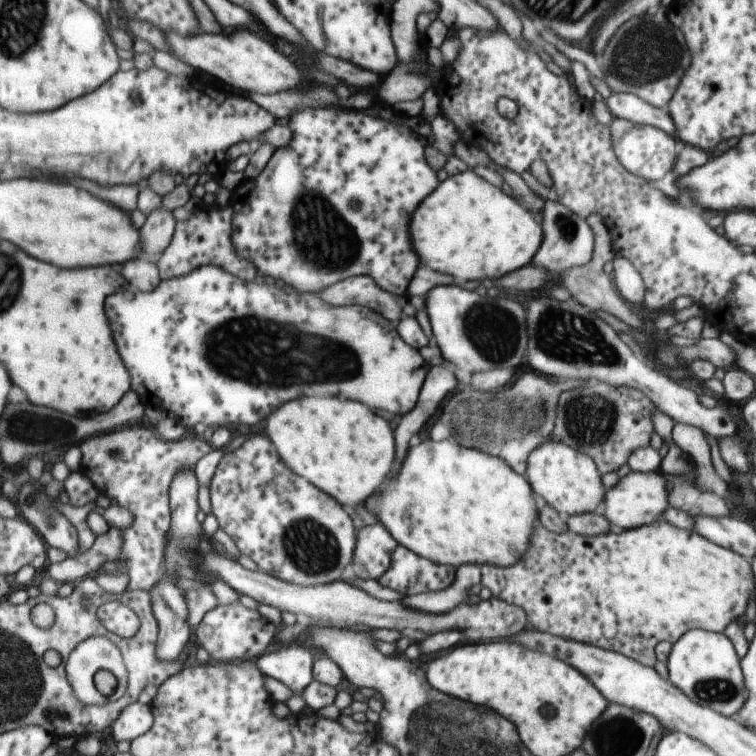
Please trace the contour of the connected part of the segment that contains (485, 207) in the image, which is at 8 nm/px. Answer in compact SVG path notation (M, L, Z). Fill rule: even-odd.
M465 170L446 177L441 186L437 186L437 190L433 190L417 210L413 210L413 218L409 218L409 242L413 242L413 252L418 259L421 258L423 266L449 274L455 280L499 278L509 270L525 266L539 248L541 228L529 213L511 195L485 182L474 172Z

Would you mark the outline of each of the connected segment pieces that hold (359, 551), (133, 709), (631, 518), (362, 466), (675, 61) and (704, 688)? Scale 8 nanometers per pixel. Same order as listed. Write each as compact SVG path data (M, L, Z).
M363 525L357 532L352 575L361 580L377 580L389 566L395 540L381 526Z
M135 702L127 706L119 718L112 724L112 736L117 742L128 740L130 743L147 734L153 728L156 721L156 714L150 704Z
M660 470L653 472L630 471L620 478L613 486L605 492L605 510L603 516L609 527L616 530L633 530L645 524L651 524L659 520L667 505L666 481Z
M299 398L291 402L283 402L269 414L265 420L265 436L272 442L276 452L285 466L297 470L307 482L325 490L325 494L333 494L341 506L354 506L363 502L367 494L377 490L383 482L383 476L389 472L393 460L393 436L383 418L373 414L367 406L343 398Z
M657 6L653 14L643 14L637 18L629 18L623 22L609 38L609 46L605 45L604 53L599 57L599 66L603 72L603 80L611 93L631 93L647 104L666 109L677 91L677 84L689 68L691 56L685 46L683 34L665 16L665 8Z
M703 629L688 630L671 645L666 667L668 681L697 706L731 717L744 705L748 691L745 690L744 680L741 680L736 649L723 633Z

